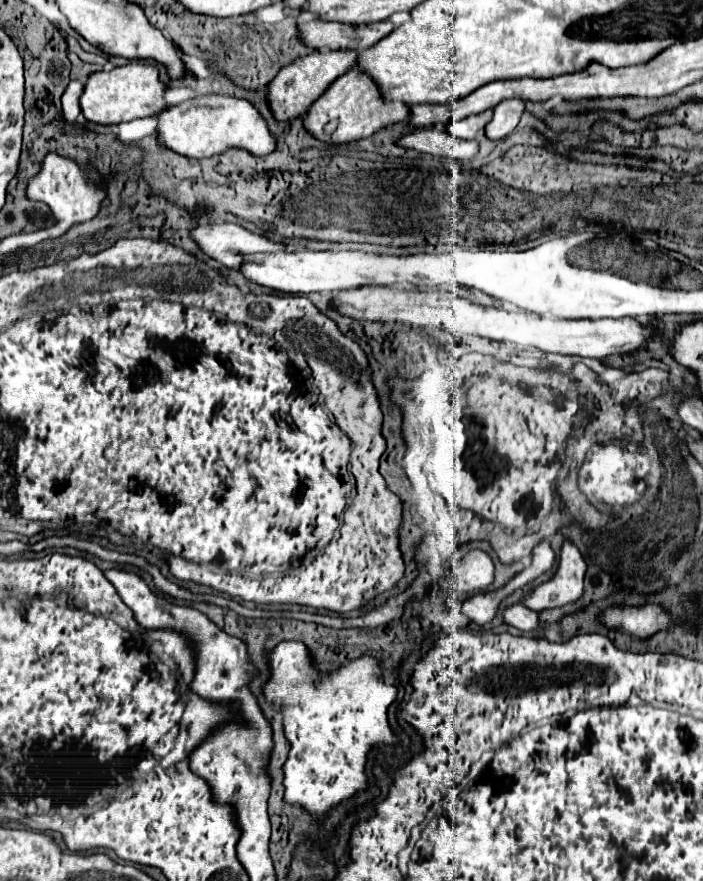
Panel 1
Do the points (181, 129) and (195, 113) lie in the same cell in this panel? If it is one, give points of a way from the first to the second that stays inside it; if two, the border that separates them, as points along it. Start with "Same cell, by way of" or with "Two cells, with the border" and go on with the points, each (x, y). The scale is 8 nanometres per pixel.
Same cell, by way of (188, 120)

